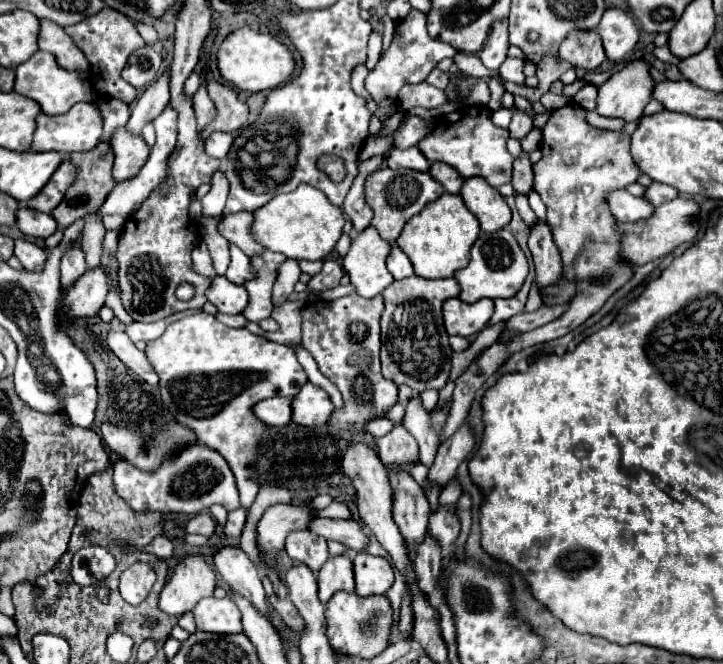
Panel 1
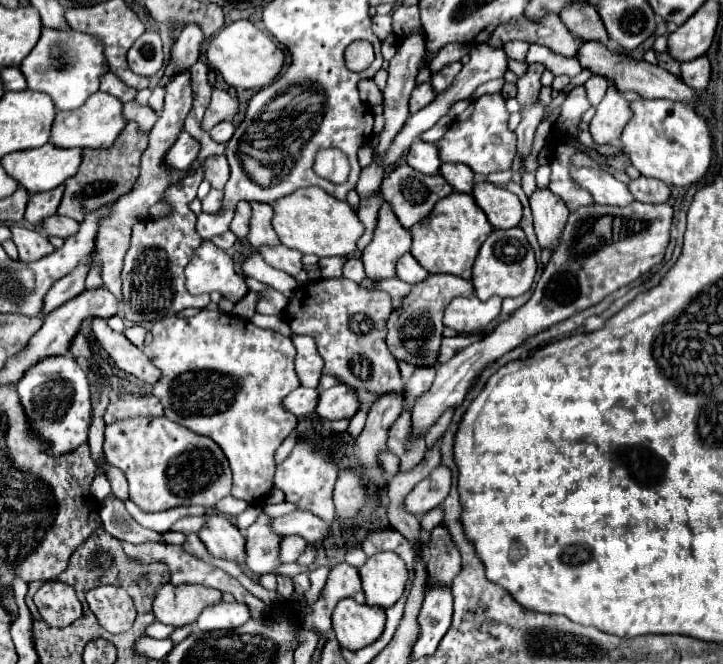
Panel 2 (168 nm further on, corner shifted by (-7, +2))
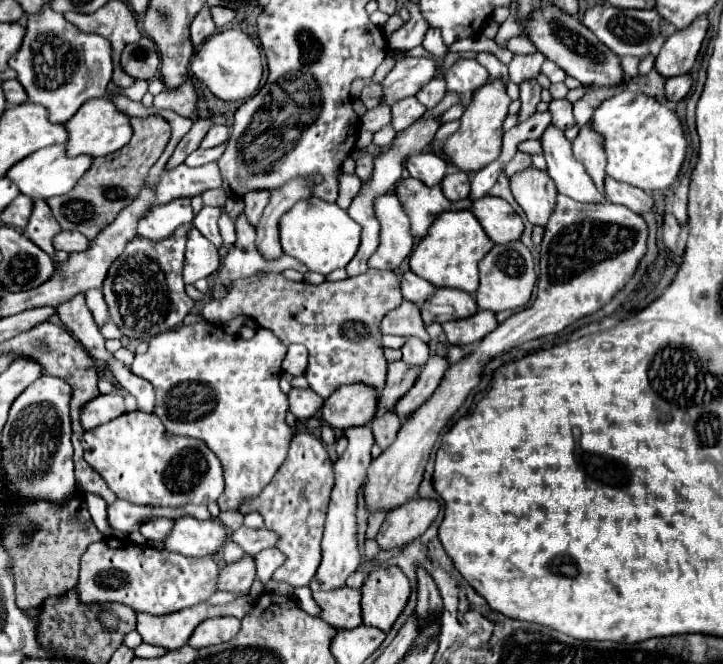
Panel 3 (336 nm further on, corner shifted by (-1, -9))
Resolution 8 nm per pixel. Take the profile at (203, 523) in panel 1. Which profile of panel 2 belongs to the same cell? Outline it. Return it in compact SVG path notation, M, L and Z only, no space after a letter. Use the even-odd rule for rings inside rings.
M185 516L181 520L177 520L171 530L173 532L183 532L183 534L191 534L191 532L199 532L199 526L203 526L205 516Z

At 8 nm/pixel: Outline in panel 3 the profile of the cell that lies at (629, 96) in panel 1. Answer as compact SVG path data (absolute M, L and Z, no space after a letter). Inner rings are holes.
M589 123L579 129L577 139L573 141L573 155L579 163L585 165L595 187L603 193L605 151L601 151L601 135L597 135L597 131L593 131L593 127L589 127Z

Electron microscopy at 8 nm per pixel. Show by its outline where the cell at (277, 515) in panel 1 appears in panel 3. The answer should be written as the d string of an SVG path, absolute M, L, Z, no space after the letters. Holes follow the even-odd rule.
M243 555L237 563L225 565L219 573L219 589L225 591L235 591L235 593L245 593L257 579L255 563L251 555Z

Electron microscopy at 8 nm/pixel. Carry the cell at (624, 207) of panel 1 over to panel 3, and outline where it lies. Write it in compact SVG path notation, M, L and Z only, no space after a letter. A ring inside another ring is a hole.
M549 125L541 137L547 173L555 181L559 193L581 201L581 203L605 203L607 197L597 191L593 181L589 179L585 167L573 159L571 143L565 139L563 131L555 125Z

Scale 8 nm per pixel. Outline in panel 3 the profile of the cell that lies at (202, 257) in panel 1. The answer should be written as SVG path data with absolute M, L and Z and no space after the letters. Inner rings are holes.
M225 211L219 219L219 229L221 229L221 237L223 237L223 247L231 247L235 243L235 227L233 227L233 221L225 215Z

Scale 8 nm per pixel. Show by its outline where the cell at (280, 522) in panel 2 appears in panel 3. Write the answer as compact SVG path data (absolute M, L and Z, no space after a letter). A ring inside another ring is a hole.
M239 527L237 531L233 531L231 539L235 543L239 543L243 547L243 551L249 553L249 555L257 555L265 547L275 547L277 545L277 535L273 535L273 531L269 531L265 527L263 529Z

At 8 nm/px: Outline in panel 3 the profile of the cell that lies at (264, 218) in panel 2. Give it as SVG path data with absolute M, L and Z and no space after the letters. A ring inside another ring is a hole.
M253 191L243 197L245 217L249 219L249 223L253 223L253 227L257 227L267 201L269 201L269 191Z

